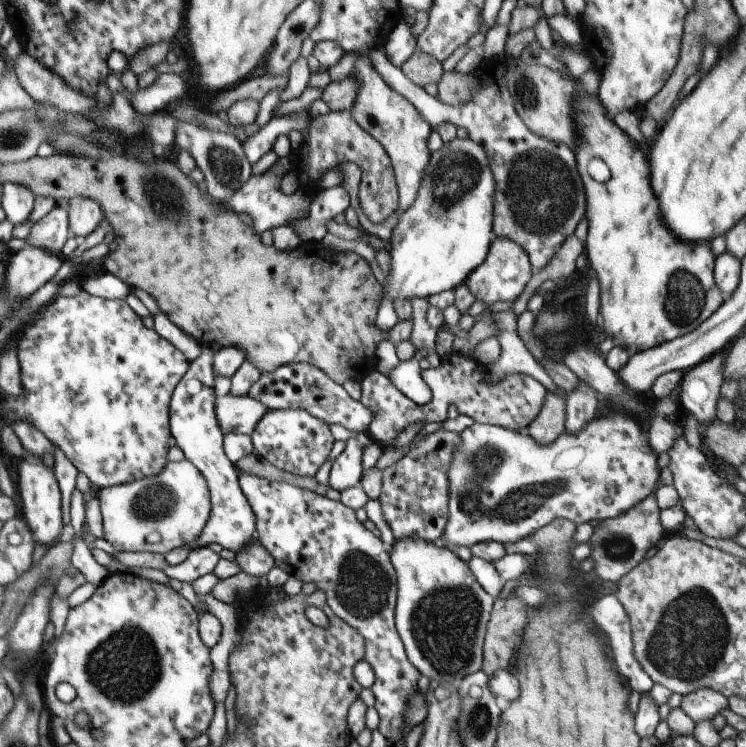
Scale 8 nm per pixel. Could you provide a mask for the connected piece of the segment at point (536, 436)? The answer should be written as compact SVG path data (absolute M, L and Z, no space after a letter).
M546 391L539 414L525 428L531 438L541 446L554 441L564 431L567 393L563 393L565 397L559 393Z

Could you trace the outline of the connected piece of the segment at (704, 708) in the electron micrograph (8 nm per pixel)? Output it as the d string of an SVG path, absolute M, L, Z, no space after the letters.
M698 688L683 695L679 708L694 723L700 720L710 720L723 708L728 708L728 697L713 689Z

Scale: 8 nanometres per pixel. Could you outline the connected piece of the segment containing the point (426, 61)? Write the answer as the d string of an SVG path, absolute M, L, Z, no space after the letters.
M415 49L403 64L400 71L413 83L421 88L426 84L437 84L443 74L441 62L431 54Z

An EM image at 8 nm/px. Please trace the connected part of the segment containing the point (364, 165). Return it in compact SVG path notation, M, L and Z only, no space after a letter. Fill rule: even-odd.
M329 111L324 115L311 118L308 140L302 144L298 153L294 153L294 157L296 157L294 171L298 174L301 185L308 186L310 189L321 172L343 162L354 162L360 168L357 201L366 218L378 225L391 215L396 215L398 192L389 157L383 147L355 122L349 111Z

